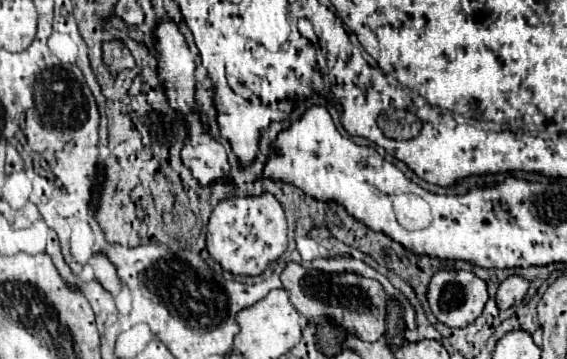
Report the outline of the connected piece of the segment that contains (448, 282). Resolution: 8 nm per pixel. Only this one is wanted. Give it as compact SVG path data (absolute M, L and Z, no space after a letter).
M438 271L428 285L428 305L436 319L448 327L466 327L470 325L484 309L488 301L486 281L478 279L470 271Z

